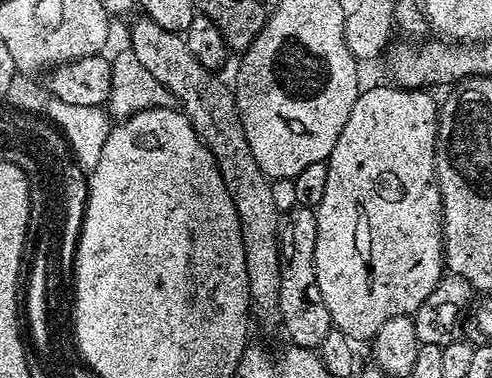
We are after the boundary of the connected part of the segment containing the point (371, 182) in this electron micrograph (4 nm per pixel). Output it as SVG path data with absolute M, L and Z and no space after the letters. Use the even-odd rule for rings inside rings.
M398 85L391 87L371 87L360 90L353 110L349 112L349 121L345 121L345 129L341 129L341 137L337 137L337 145L333 145L333 153L327 158L329 178L325 180L325 197L321 197L317 208L317 249L315 250L315 268L317 281L321 289L321 297L325 301L325 309L329 309L329 317L334 330L345 333L348 339L370 341L374 339L377 329L385 325L393 317L402 315L414 316L415 311L433 293L439 280L445 274L443 257L443 202L441 189L435 172L435 142L439 136L439 107L437 99L427 89L408 89Z

